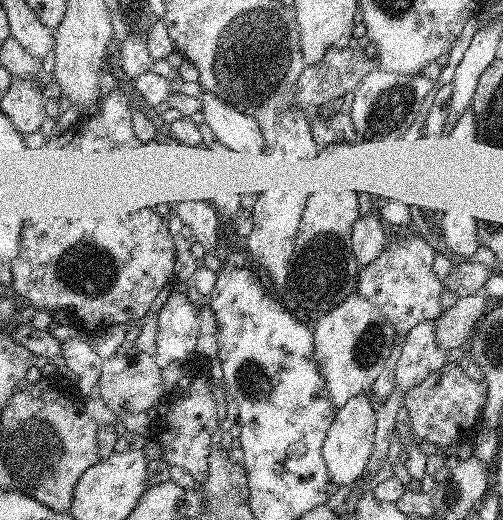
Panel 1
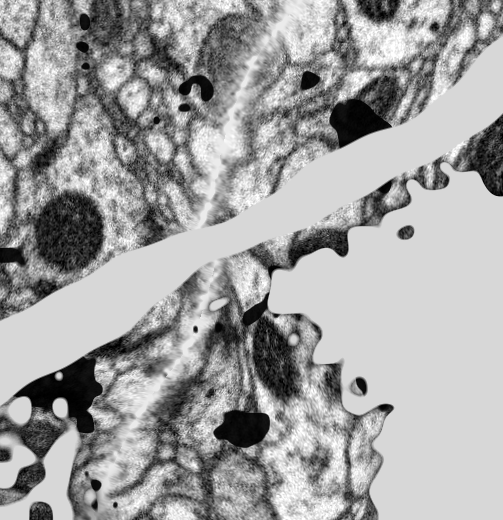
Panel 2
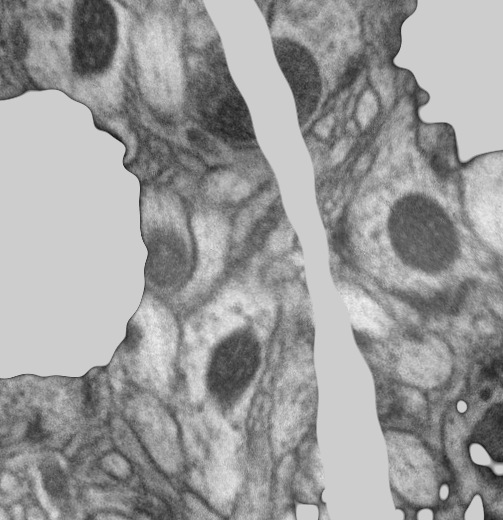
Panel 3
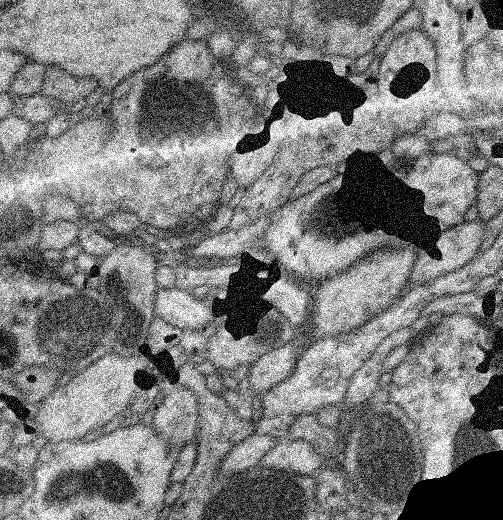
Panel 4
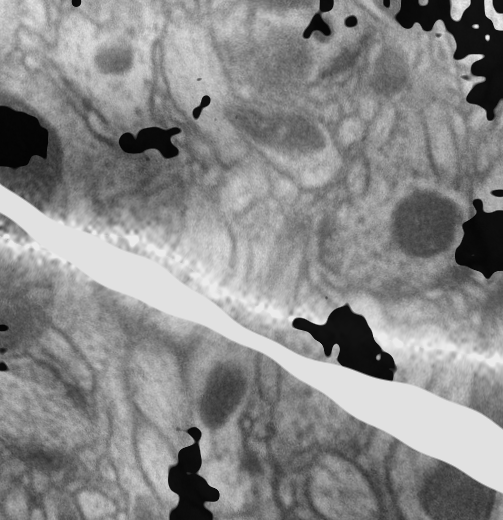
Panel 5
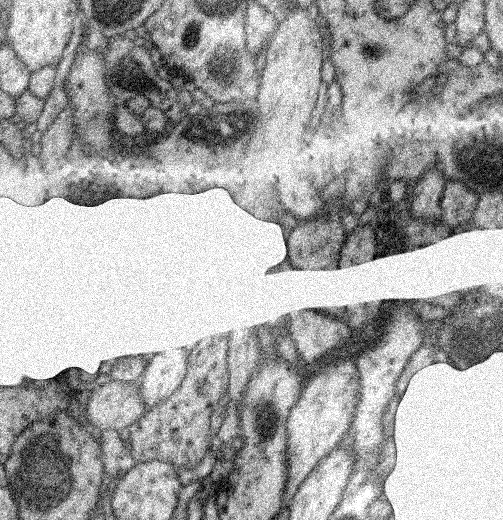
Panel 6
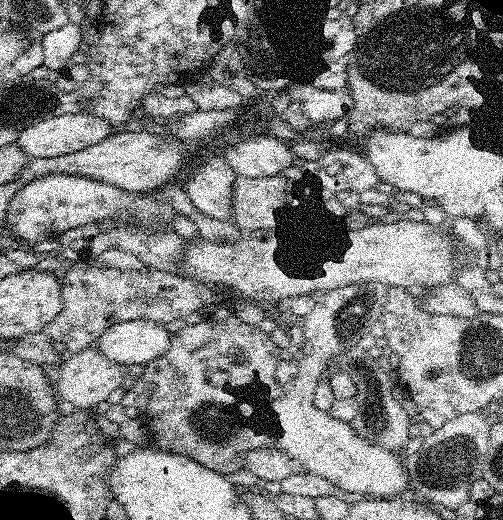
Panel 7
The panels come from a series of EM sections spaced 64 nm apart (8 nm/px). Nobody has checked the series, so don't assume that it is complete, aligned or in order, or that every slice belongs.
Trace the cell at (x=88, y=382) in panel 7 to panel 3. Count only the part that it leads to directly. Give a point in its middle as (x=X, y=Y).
(x=423, y=362)

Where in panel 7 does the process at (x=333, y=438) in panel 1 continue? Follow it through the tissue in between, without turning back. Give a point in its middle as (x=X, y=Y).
(x=70, y=132)

